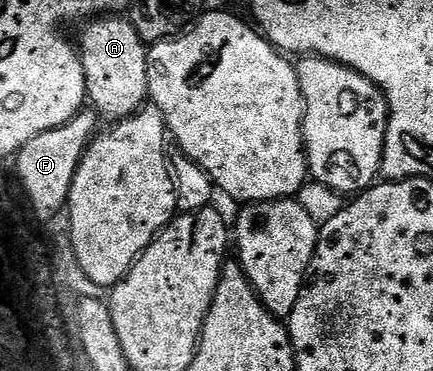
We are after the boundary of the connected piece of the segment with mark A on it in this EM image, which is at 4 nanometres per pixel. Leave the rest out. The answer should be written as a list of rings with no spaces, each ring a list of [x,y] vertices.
[[[97,18],[84,25],[85,33],[79,40],[79,55],[85,71],[85,91],[87,100],[102,117],[109,122],[120,122],[141,111],[147,100],[149,83],[147,82],[147,45],[132,24],[125,18]]]

